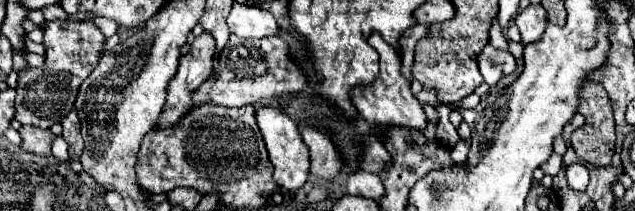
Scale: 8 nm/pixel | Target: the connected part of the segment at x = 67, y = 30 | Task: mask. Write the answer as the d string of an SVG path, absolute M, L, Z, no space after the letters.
M52 20L44 24L46 64L42 68L28 68L20 72L16 90L16 120L24 126L50 128L58 124L74 104L78 84L96 68L98 52L104 46L102 32L92 22Z

